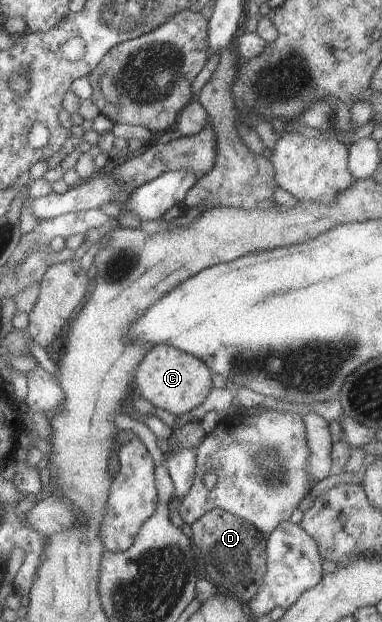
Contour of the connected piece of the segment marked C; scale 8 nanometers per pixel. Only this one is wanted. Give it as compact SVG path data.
M159 344L149 348L139 362L133 387L136 394L152 403L155 408L179 417L205 401L212 388L211 376L211 370L199 358L170 345Z

